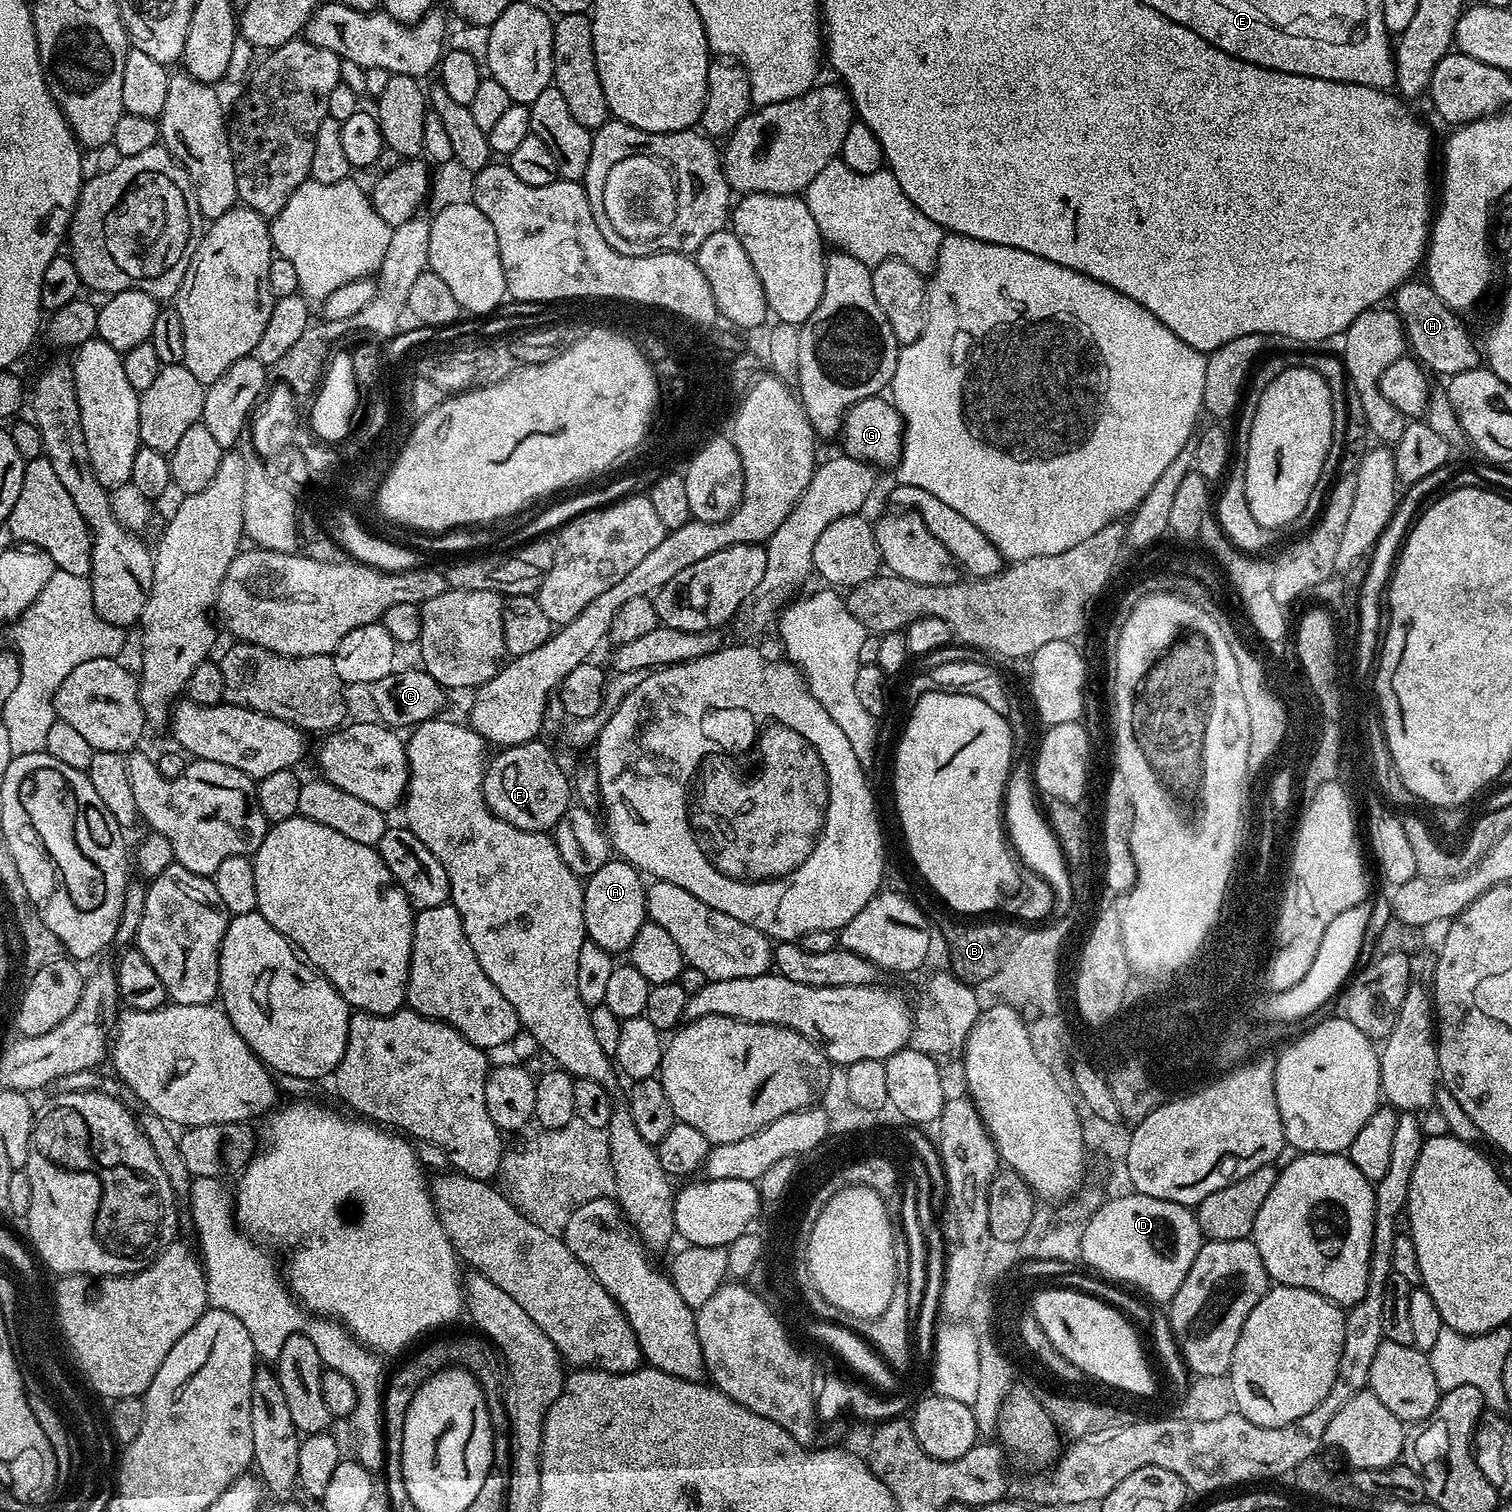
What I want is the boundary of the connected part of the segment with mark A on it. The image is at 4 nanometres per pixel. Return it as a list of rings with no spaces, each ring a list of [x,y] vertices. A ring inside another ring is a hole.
[[[623,858],[605,859],[603,866],[592,871],[583,881],[584,885],[584,930],[589,941],[602,950],[618,954],[627,953],[634,942],[634,934],[646,923],[645,881],[635,866]]]

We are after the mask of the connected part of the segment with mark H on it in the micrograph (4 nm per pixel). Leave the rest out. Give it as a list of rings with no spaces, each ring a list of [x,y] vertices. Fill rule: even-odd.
[[[1413,278],[1404,281],[1401,288],[1394,293],[1394,311],[1404,324],[1404,332],[1408,335],[1408,348],[1411,355],[1429,373],[1437,372],[1443,378],[1451,378],[1466,370],[1481,367],[1482,352],[1478,340],[1468,333],[1466,325],[1460,321],[1461,313],[1455,308],[1446,306],[1438,294],[1423,279]]]

